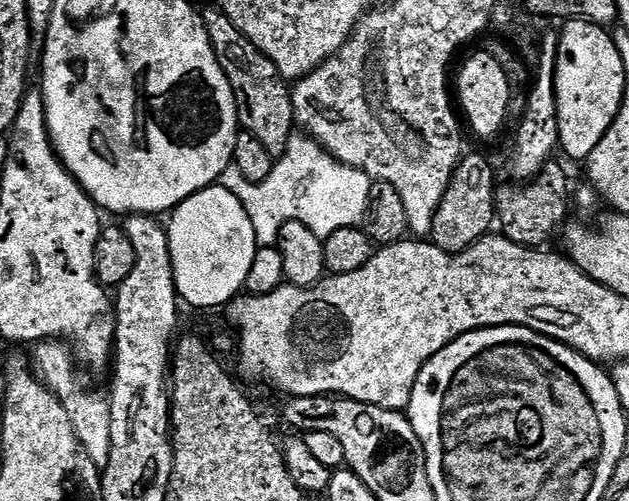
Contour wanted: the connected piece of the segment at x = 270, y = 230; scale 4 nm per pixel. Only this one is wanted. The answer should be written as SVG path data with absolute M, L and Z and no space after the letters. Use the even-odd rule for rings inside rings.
M295 133L292 134L285 153L274 160L272 172L265 181L251 183L241 173L239 167L230 165L223 171L221 185L226 191L233 193L237 201L241 201L245 213L249 213L249 221L253 221L253 233L259 246L274 247L278 244L281 229L289 221L299 221L301 225L313 229L313 233L317 233L317 237L321 240L328 239L330 235L337 233L337 229L360 226L369 215L373 180L361 169L350 167L341 160L334 159L317 139L311 138L306 133Z

